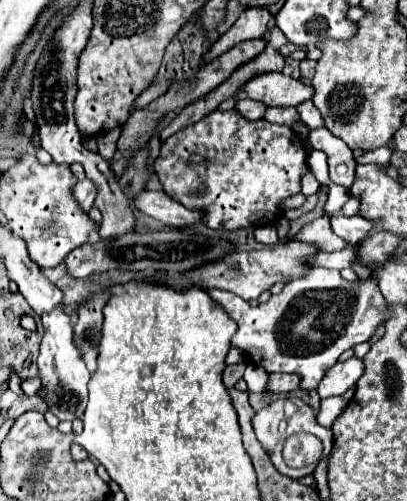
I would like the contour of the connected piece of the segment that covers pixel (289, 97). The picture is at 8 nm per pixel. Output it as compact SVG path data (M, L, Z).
M265 72L253 76L241 86L241 90L251 98L259 100L265 106L297 106L313 98L313 88L285 76L283 72Z

